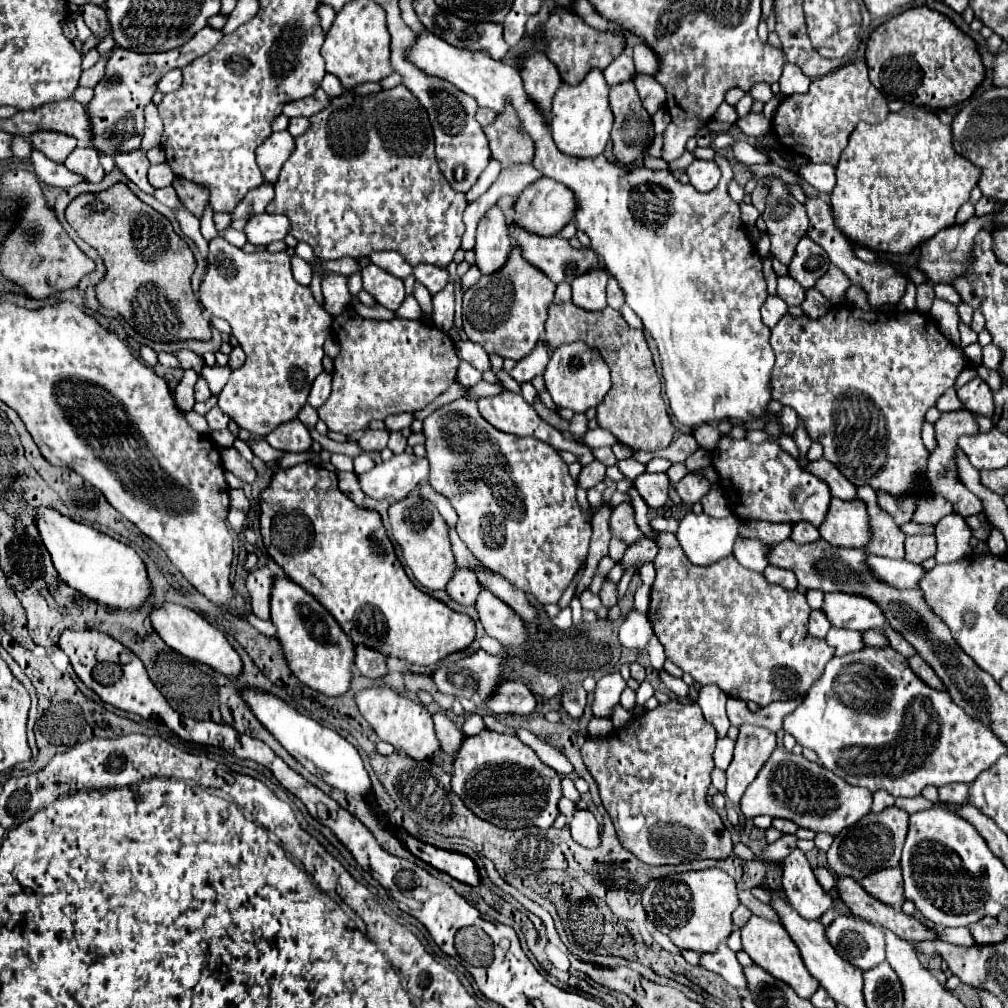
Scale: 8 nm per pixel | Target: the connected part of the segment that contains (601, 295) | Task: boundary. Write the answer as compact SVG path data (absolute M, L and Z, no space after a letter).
M603 265L595 271L587 271L585 275L579 275L573 285L573 303L587 309L587 311L599 311L607 307L605 301L605 285L607 285L607 271Z

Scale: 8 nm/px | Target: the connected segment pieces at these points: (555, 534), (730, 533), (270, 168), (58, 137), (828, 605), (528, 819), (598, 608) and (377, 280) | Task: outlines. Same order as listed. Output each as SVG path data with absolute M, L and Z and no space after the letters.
M457 399L441 409L437 409L435 413L431 413L425 421L423 421L423 433L427 435L427 459L429 459L429 483L435 491L439 491L441 495L445 495L451 505L457 511L457 533L461 537L461 541L469 547L469 551L491 571L499 573L501 577L505 577L509 583L513 583L517 589L531 593L539 603L557 603L559 597L563 595L563 591L571 585L573 577L577 575L577 571L583 567L585 559L587 559L587 551L589 551L589 541L591 541L591 521L589 517L581 511L579 501L577 501L577 483L571 479L569 471L567 471L567 463L561 459L561 455L547 443L531 439L531 437L515 437L509 433L501 433L495 427L491 427L485 419L481 419L481 413L477 411L477 401L469 401L469 399Z
M687 513L675 531L683 553L693 565L711 565L733 551L737 539L739 519L729 515L725 519L715 519L705 513Z
M287 131L271 133L269 139L259 145L257 163L259 163L259 169L267 183L277 181L279 171L281 171L283 163L289 159L289 155L293 153L293 149L295 149L295 139Z
M37 131L35 135L31 135L31 145L33 149L47 155L51 161L63 163L67 155L77 147L77 139L53 131Z
M825 593L821 611L835 627L853 629L861 633L867 629L885 627L885 617L881 609L867 597L849 595L849 593Z
M481 731L479 735L465 737L461 749L453 757L453 775L451 775L451 791L457 793L467 807L479 817L489 823L495 823L503 829L523 829L523 827L541 827L549 829L559 815L557 801L561 799L561 779L557 773L543 765L535 751L523 745L515 735L509 733L495 733L495 731Z
M586 589L581 594L580 601L583 609L596 612L600 619L607 618L608 608L603 606L599 595L595 595L589 589Z
M369 265L367 269L363 269L361 275L363 275L363 289L369 291L379 305L383 305L391 311L399 309L399 305L405 299L403 281L399 277L393 277L391 273L387 273L375 265Z

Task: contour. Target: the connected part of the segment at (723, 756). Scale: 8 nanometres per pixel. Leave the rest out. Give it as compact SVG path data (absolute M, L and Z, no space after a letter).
M729 737L717 741L717 749L715 749L715 767L717 769L725 771L729 767L729 763L733 759L733 745L735 743Z

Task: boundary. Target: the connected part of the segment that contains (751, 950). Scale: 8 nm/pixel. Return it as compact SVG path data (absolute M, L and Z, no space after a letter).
M751 915L751 919L741 927L741 941L743 941L743 951L753 959L755 965L763 967L775 979L787 983L799 997L809 999L817 991L819 981L815 977L811 977L811 973L805 969L797 945L791 941L789 933L781 927L781 923Z

